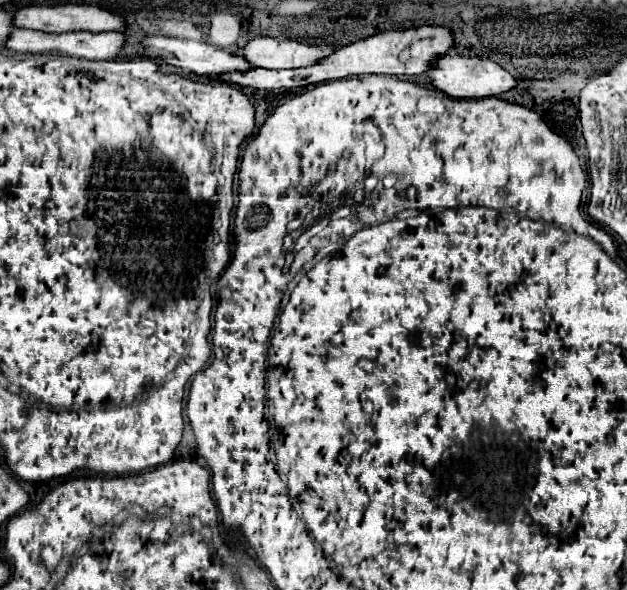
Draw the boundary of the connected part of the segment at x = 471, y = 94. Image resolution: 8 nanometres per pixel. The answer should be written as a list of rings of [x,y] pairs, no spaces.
[[[444,56],[434,62],[432,72],[428,74],[432,78],[432,84],[446,92],[452,98],[488,98],[488,96],[498,96],[502,92],[508,92],[516,86],[514,76],[504,70],[500,64],[486,60],[486,58],[462,58],[462,56]]]

